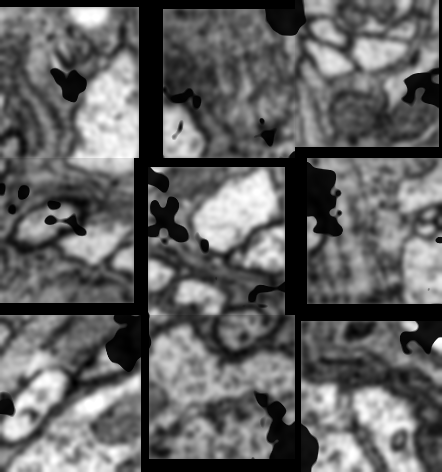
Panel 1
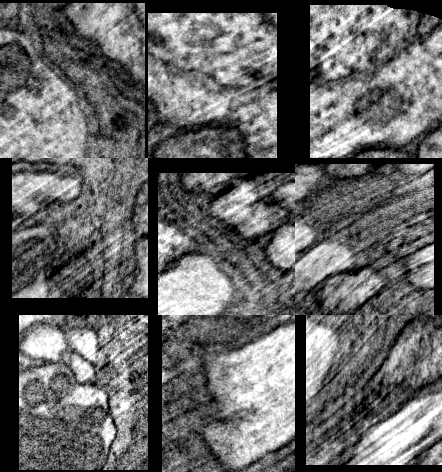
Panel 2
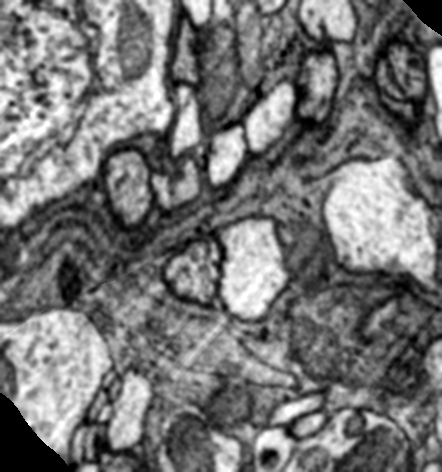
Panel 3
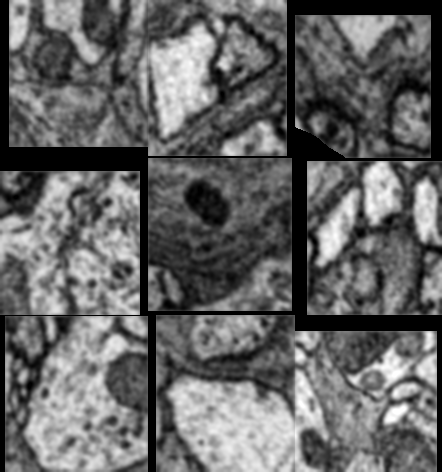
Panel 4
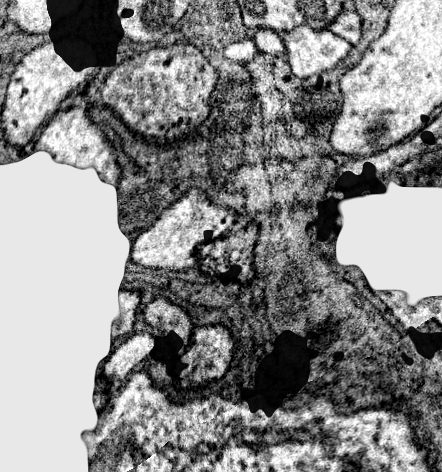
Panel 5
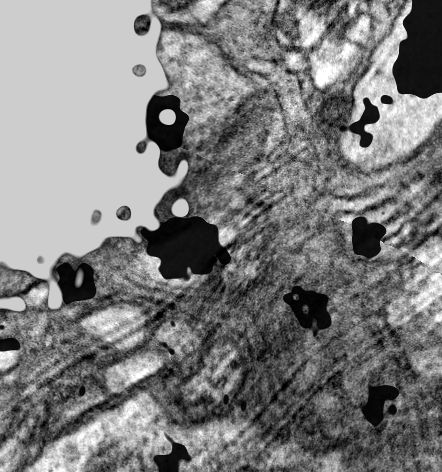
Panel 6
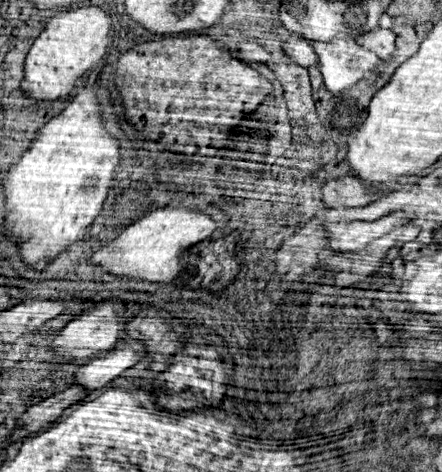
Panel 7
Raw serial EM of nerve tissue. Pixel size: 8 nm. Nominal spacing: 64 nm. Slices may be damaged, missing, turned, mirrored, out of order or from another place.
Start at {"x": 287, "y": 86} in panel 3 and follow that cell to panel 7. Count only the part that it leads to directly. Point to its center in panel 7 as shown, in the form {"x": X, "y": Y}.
{"x": 23, "y": 318}

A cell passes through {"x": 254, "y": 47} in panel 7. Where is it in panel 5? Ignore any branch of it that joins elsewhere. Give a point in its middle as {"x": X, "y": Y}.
{"x": 244, "y": 52}

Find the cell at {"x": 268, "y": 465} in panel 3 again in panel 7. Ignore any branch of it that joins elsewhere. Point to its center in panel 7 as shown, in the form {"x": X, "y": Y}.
{"x": 341, "y": 64}

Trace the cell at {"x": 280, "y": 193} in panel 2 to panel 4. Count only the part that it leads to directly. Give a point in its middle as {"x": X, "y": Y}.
{"x": 425, "y": 209}

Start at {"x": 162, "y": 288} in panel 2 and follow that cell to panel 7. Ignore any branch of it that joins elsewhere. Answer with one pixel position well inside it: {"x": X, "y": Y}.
{"x": 154, "y": 246}

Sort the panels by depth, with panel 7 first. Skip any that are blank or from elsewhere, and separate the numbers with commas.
7, 6, 5, 4, 3, 1, 2

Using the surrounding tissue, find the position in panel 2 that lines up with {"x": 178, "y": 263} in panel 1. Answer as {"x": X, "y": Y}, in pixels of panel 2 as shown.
{"x": 269, "y": 251}

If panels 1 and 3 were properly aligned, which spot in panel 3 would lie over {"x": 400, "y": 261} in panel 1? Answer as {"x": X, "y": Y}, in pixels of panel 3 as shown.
{"x": 103, "y": 339}

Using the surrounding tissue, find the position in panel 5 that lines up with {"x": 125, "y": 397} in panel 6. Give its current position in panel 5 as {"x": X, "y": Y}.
{"x": 113, "y": 397}

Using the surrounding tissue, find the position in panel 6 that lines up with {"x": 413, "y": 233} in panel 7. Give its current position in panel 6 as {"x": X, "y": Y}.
{"x": 392, "y": 230}

